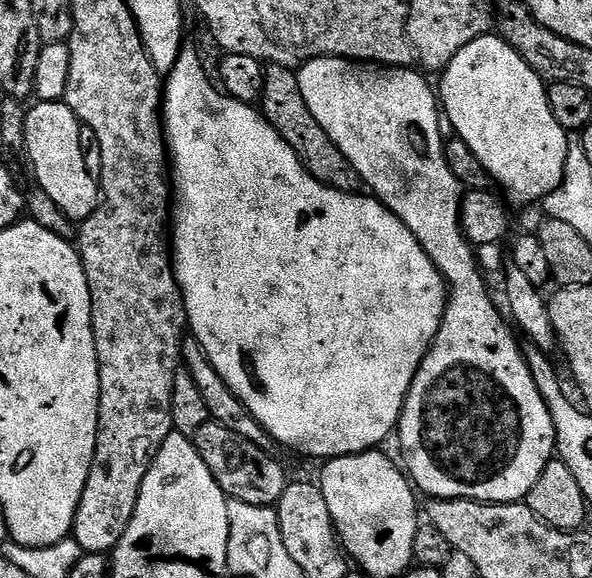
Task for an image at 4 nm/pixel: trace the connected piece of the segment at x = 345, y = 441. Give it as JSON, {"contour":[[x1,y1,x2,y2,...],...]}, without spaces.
{"contour":[[181,48,180,58,176,60,176,65,171,73,167,74,166,84,162,89,162,116,164,118,164,136,168,143,172,164,170,181,174,186,174,212,170,217,172,268,176,271,176,282,180,284,180,290,184,296,184,306,188,312,188,329,191,336,206,351,210,363,214,363,214,371,218,371,218,375,222,375,226,387,230,387,230,391,234,391,234,395,238,395,238,399,242,399,242,403,246,403,250,415,254,415,254,419,258,419,258,423,262,423,264,430,285,450,293,449,296,453,305,453,308,457,320,457,319,459,345,457,351,453,366,453,375,450,377,447,383,446,380,444,391,433,393,436,397,432,400,412,404,406,406,395,410,391,410,383,414,383,414,375,418,371,422,359,428,354,428,348,432,346,432,340,438,335,438,327,444,318,444,308,448,305,448,287,444,284,444,275,438,271,438,267,434,267,434,263,428,258,426,251,422,251,416,236,382,202,377,201,375,196,367,195,368,197,364,197,365,195,360,193,343,193,318,183,318,179,314,179,314,175,310,175,306,171,306,167,302,167,298,155,294,155,294,151,290,151,286,139,282,139,282,135,278,135,278,131,274,131,274,127,264,118,263,112,252,105,234,100,233,97,217,88,214,81,214,86,212,86,212,81,208,78,208,73,204,70,199,55,188,48]]}

